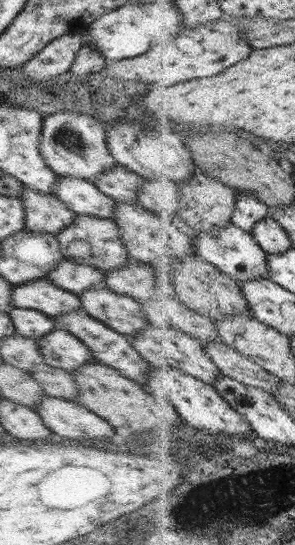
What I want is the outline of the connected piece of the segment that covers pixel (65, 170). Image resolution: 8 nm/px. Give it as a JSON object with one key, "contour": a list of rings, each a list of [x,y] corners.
{"contour":[[[71,107],[64,112],[50,114],[42,119],[40,153],[57,175],[79,177],[95,183],[101,175],[118,164],[110,153],[106,129],[107,126],[92,114],[73,112]]]}

